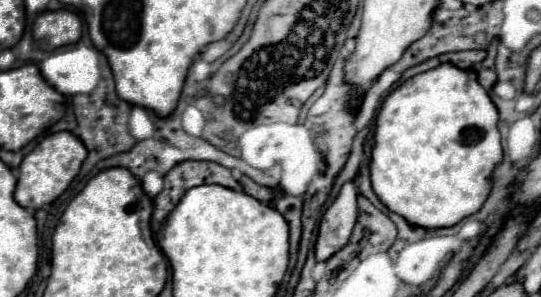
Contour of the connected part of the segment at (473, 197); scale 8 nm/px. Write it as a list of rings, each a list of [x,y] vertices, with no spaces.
[[[443,63],[431,71],[419,73],[411,79],[407,79],[401,87],[397,87],[385,101],[383,107],[377,113],[377,131],[375,131],[375,147],[371,151],[371,183],[373,183],[373,191],[377,193],[377,197],[389,207],[389,211],[399,213],[401,217],[407,219],[407,223],[417,225],[417,227],[425,227],[425,229],[433,229],[433,227],[453,227],[457,225],[461,219],[477,213],[481,209],[481,205],[485,203],[489,191],[491,191],[491,173],[495,169],[495,165],[503,159],[503,149],[501,149],[501,135],[497,129],[497,107],[493,105],[493,101],[489,99],[487,91],[479,85],[477,77],[471,71],[463,71],[451,63]]]

